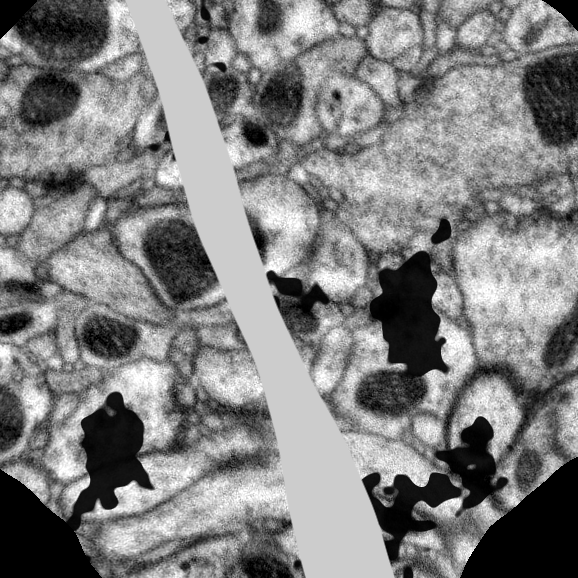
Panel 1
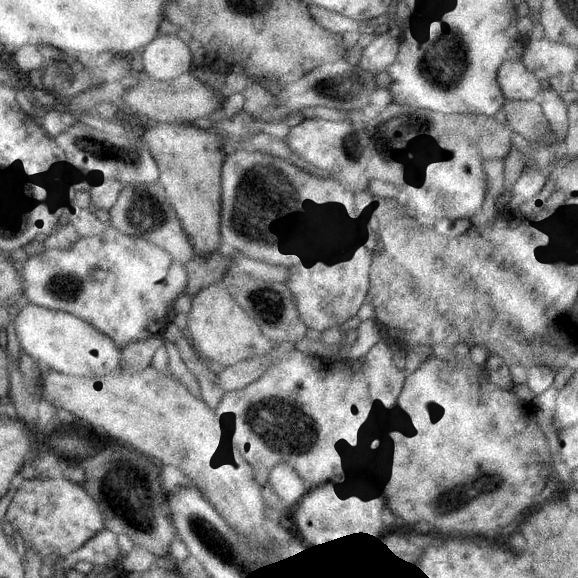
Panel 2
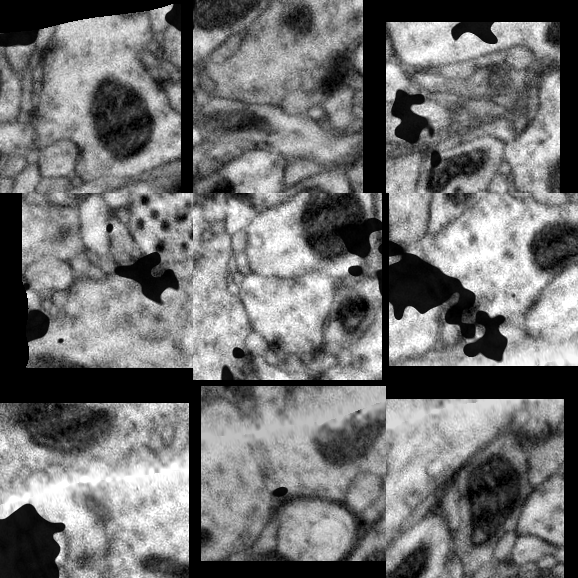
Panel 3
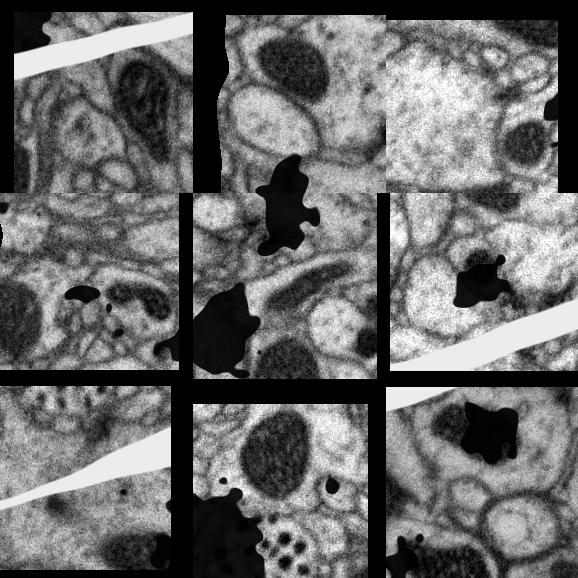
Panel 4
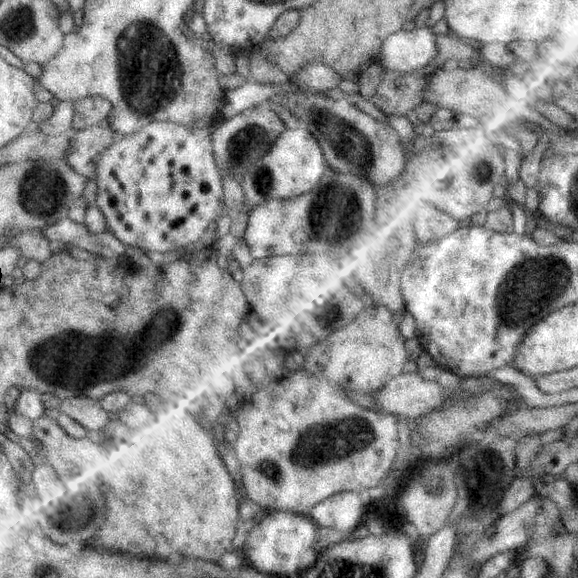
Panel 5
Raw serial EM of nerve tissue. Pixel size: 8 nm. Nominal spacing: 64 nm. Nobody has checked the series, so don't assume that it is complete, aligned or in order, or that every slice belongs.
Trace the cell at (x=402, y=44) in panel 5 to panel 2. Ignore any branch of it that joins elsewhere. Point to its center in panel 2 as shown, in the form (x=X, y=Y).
(x=167, y=58)

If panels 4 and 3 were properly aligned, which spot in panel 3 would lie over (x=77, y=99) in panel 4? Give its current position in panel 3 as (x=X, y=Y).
(x=558, y=481)

